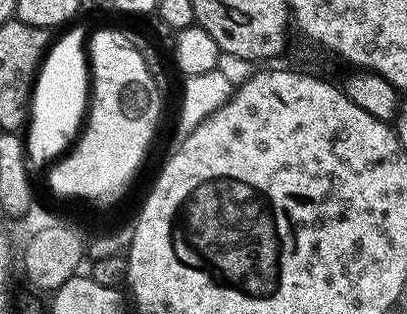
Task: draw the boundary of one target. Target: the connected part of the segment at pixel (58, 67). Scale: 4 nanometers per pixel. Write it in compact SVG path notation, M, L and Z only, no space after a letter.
M76 26L72 30L67 29L59 41L51 45L43 61L43 68L35 83L34 97L31 98L31 116L26 130L26 151L29 165L36 169L51 165L64 154L73 140L77 137L85 112L89 103L90 69L86 51L88 44L88 30L82 26Z

